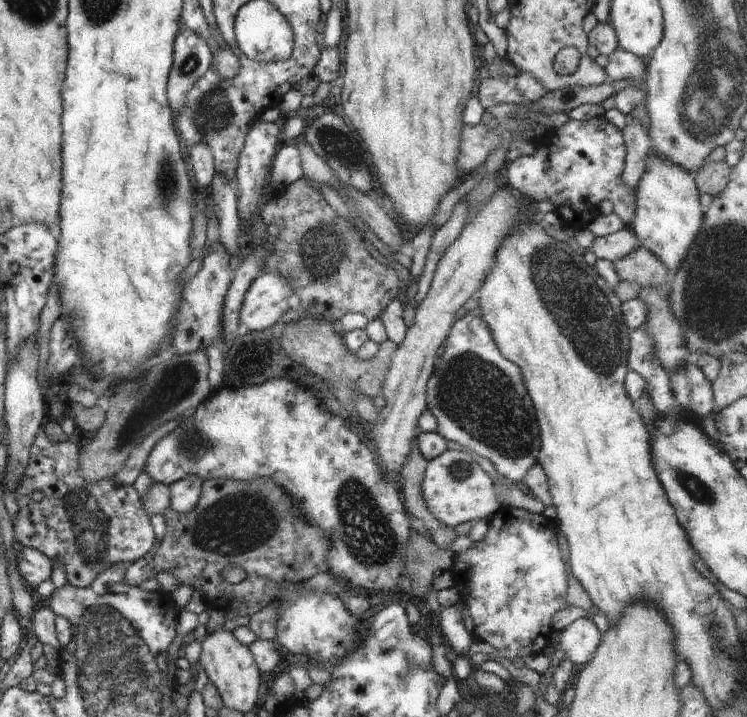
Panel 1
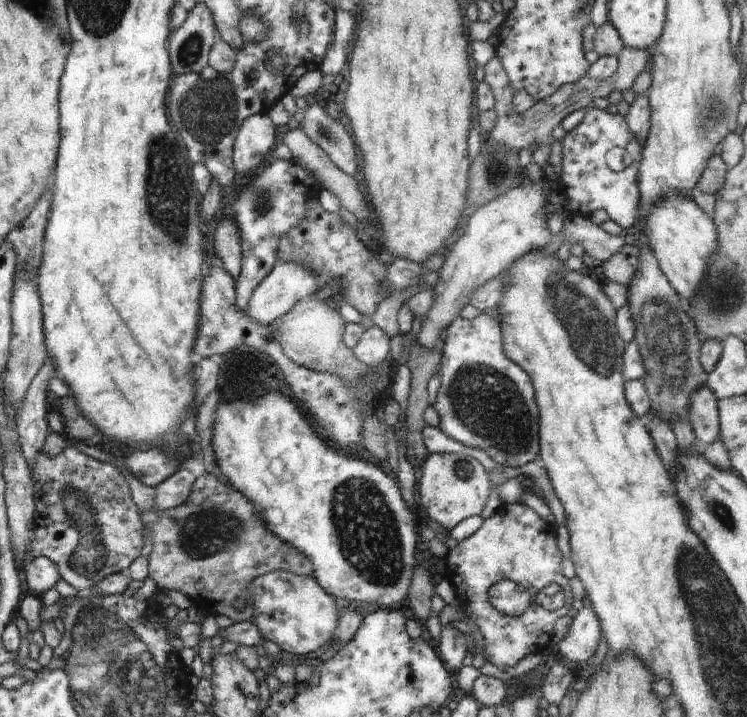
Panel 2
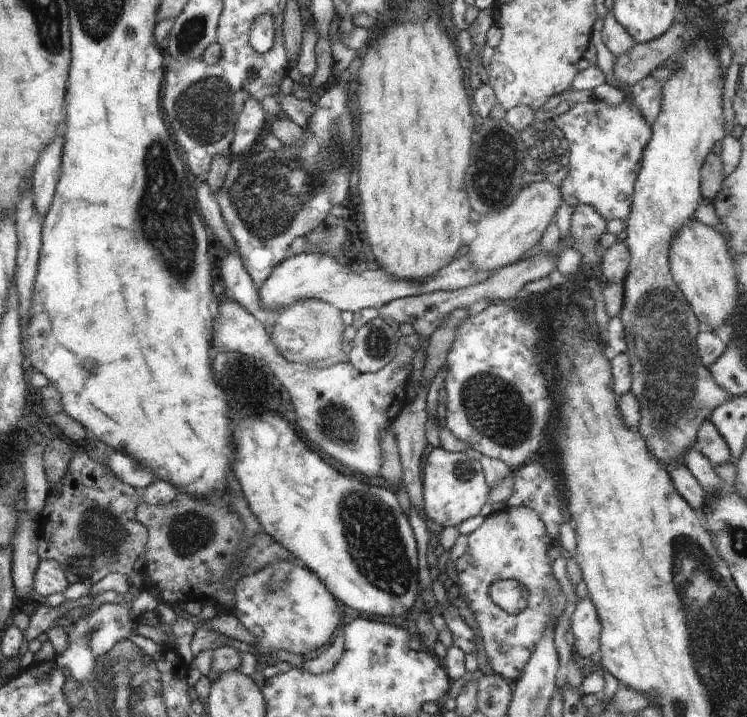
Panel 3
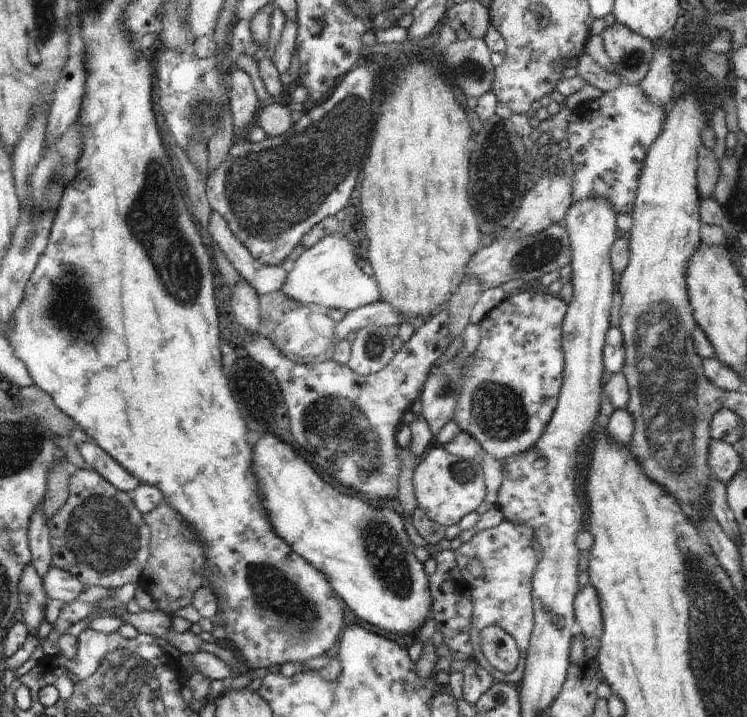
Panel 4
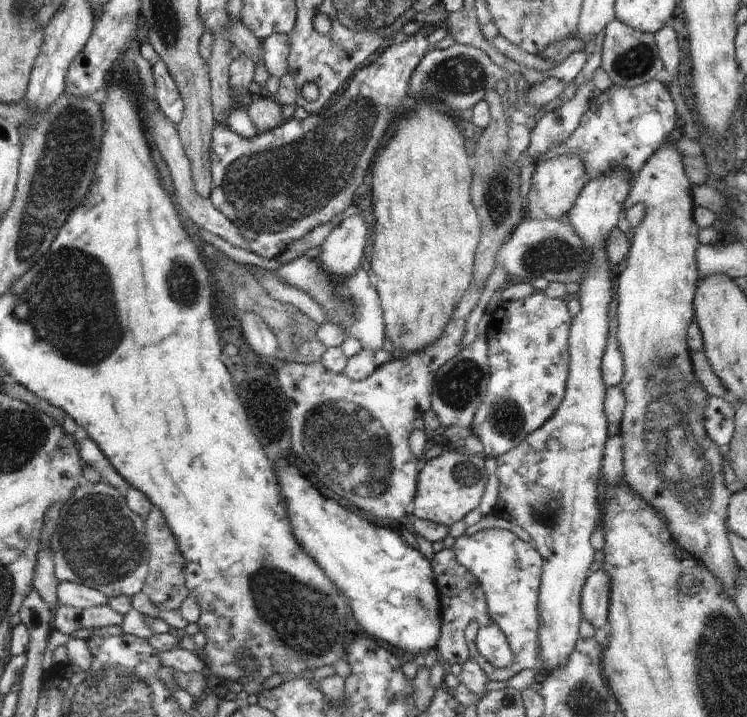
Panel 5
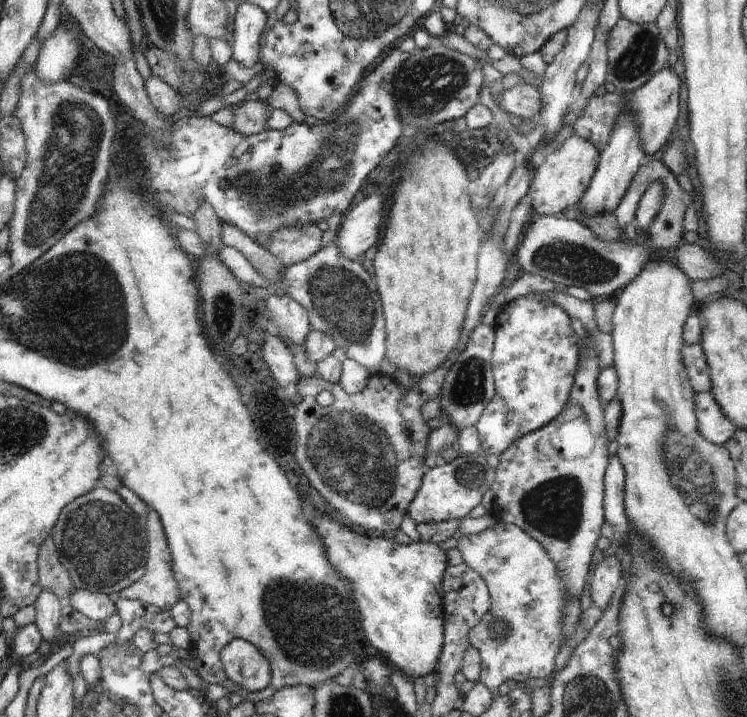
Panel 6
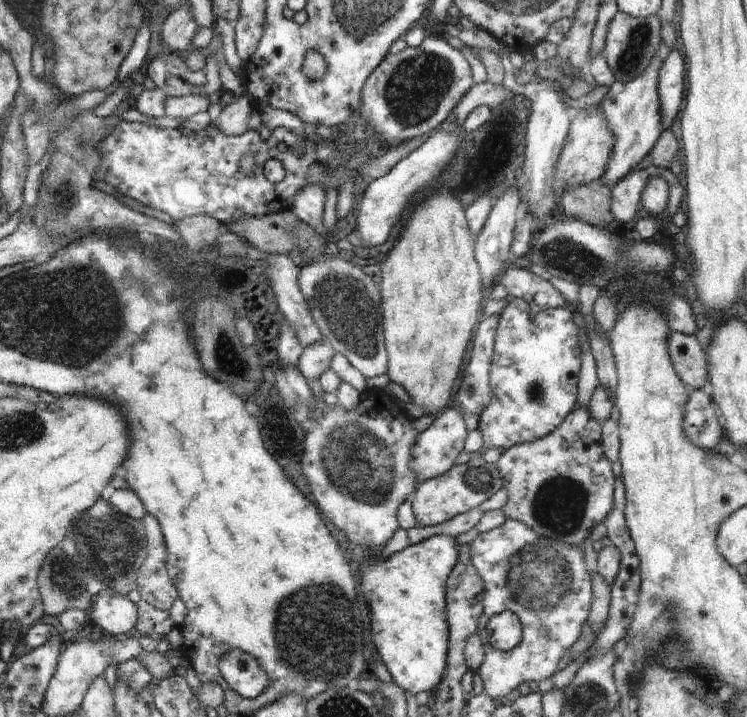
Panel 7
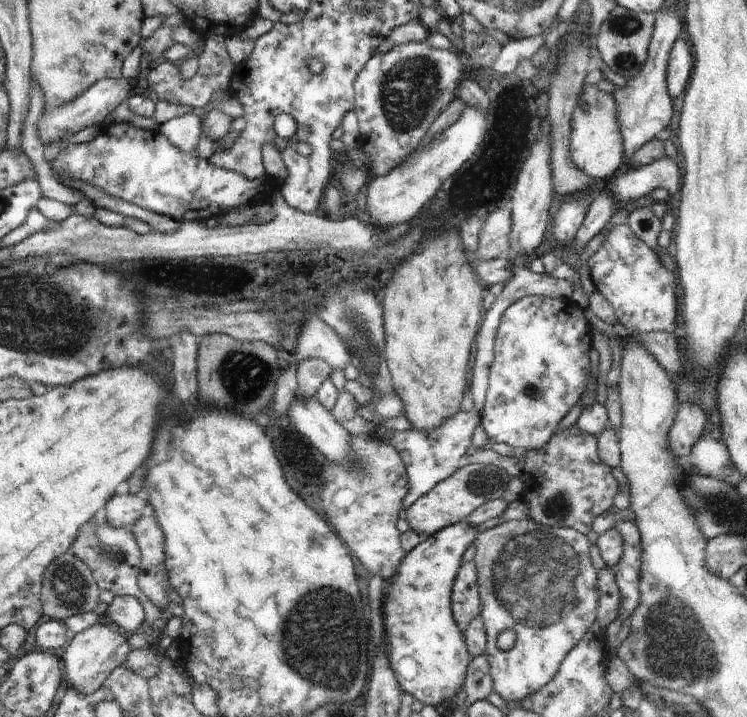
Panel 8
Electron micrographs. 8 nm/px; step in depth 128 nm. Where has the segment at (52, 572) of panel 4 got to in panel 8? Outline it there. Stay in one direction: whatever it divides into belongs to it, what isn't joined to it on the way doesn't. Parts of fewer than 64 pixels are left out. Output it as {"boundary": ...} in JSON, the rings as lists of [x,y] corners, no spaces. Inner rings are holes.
{"boundary":[[[116,595],[108,603],[105,615],[119,626],[121,632],[134,632],[145,622],[143,606],[133,596]]]}

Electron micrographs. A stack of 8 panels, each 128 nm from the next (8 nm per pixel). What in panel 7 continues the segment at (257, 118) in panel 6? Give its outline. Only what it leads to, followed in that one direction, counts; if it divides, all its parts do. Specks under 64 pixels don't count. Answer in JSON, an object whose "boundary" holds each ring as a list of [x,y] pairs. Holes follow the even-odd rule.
{"boundary":[[[244,93],[225,104],[216,126],[227,135],[241,135],[249,130],[250,116],[255,112],[252,97]]]}

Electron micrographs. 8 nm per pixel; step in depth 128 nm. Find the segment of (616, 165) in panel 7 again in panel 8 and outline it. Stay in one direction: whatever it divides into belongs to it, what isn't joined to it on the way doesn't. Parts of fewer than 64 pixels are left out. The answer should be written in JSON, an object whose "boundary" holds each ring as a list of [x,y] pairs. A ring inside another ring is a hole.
{"boundary":[[[660,9],[655,14],[655,25],[649,44],[649,51],[645,63],[642,65],[640,72],[631,79],[627,79],[627,83],[618,88],[611,94],[614,99],[615,107],[617,108],[617,119],[618,124],[621,128],[621,135],[623,138],[623,168],[629,166],[628,159],[634,156],[640,148],[642,148],[647,142],[658,138],[664,130],[668,130],[670,124],[670,118],[672,118],[672,100],[670,96],[667,84],[666,84],[666,69],[670,58],[670,51],[672,50],[673,44],[683,36],[683,24],[678,19],[678,14],[675,12],[668,12]]]}

